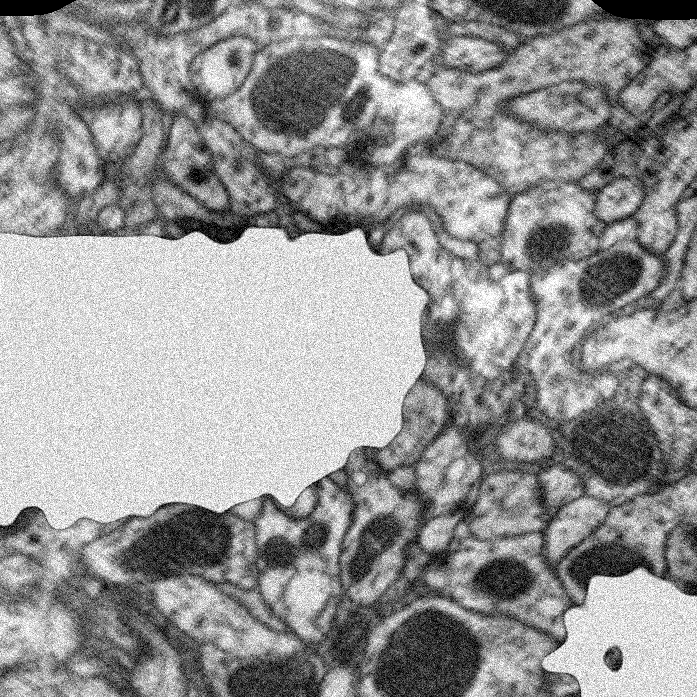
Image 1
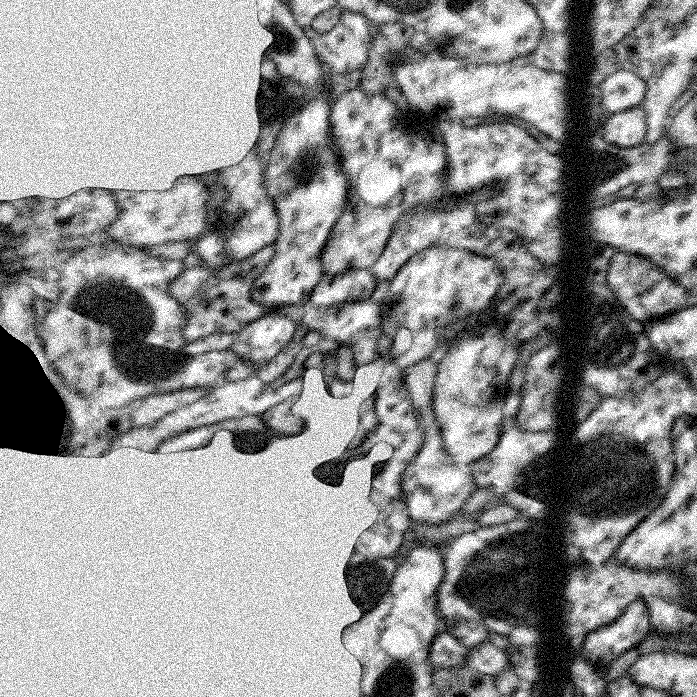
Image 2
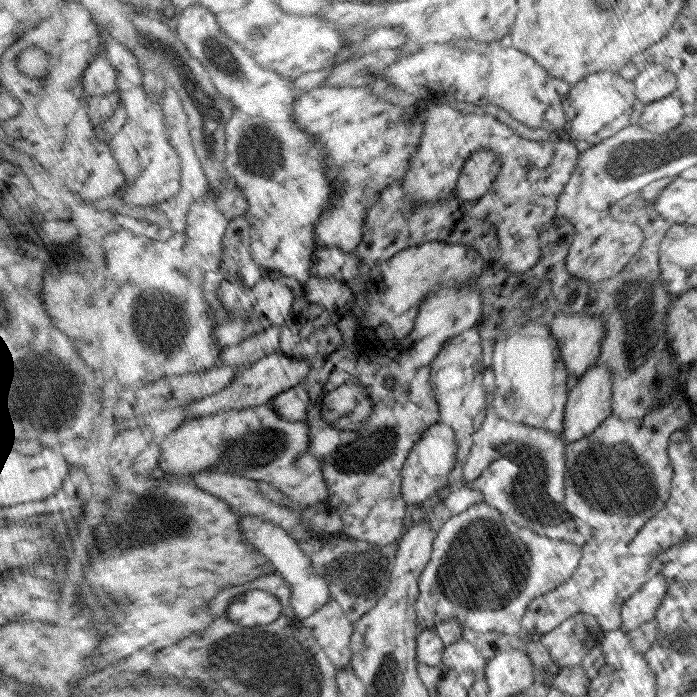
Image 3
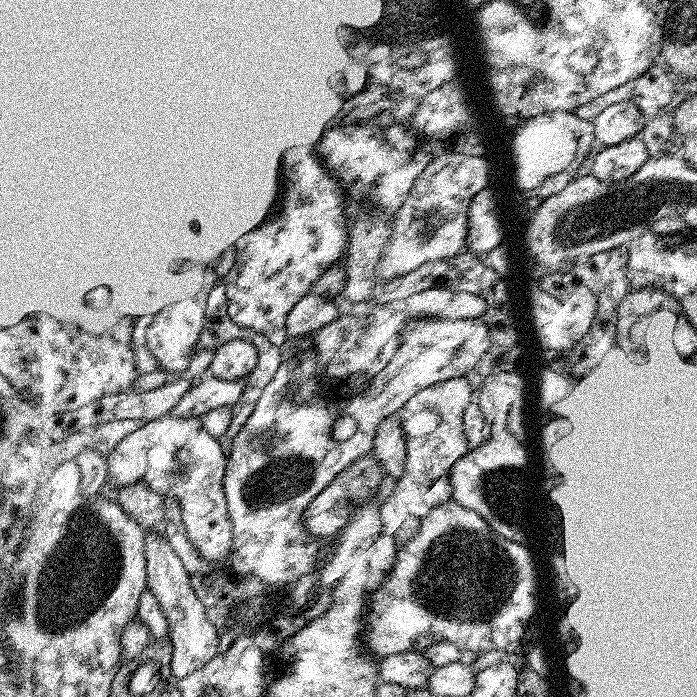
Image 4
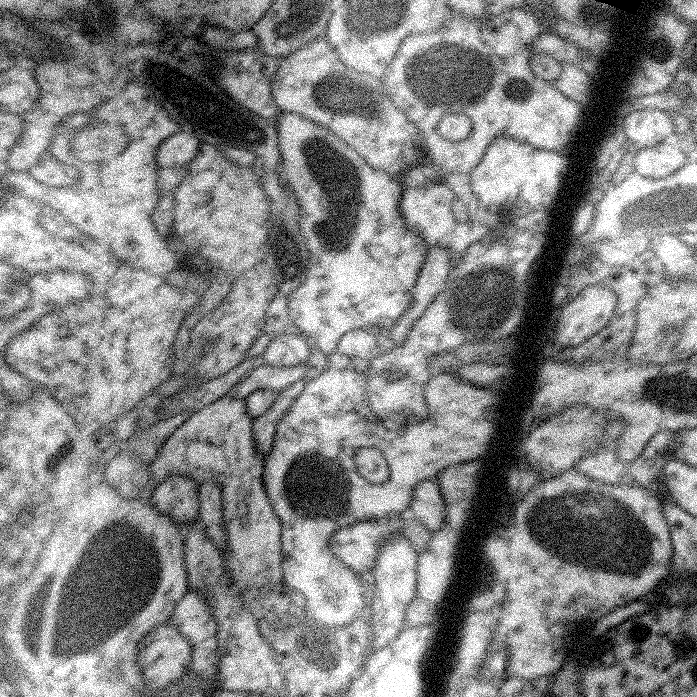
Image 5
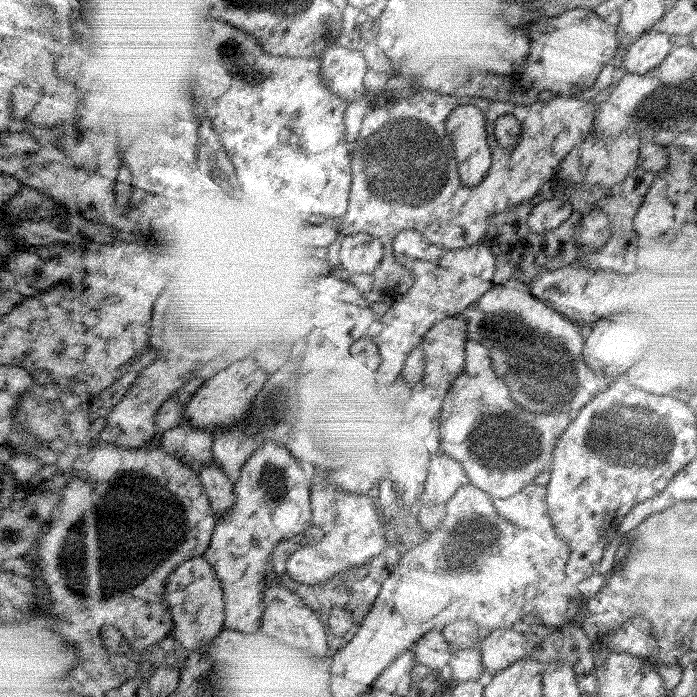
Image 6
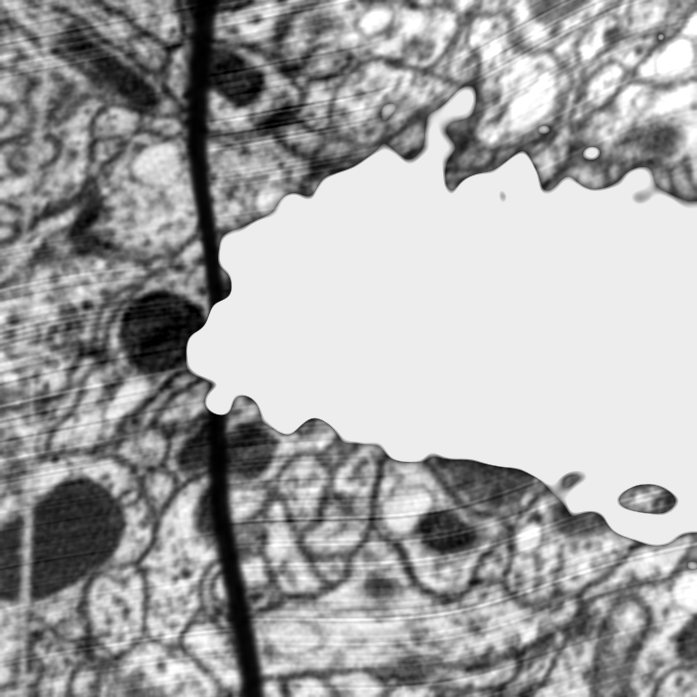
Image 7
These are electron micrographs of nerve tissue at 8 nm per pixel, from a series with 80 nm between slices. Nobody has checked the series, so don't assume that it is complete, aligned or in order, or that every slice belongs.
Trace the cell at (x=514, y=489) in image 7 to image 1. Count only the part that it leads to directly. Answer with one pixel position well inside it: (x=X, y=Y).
(x=509, y=508)

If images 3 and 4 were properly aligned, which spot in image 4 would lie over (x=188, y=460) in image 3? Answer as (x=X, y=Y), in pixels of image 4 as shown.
(x=117, y=483)

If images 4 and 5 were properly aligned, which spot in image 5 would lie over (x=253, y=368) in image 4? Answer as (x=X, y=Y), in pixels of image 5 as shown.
(x=301, y=367)

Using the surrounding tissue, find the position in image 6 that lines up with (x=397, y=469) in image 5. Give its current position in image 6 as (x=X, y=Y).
(x=392, y=348)

